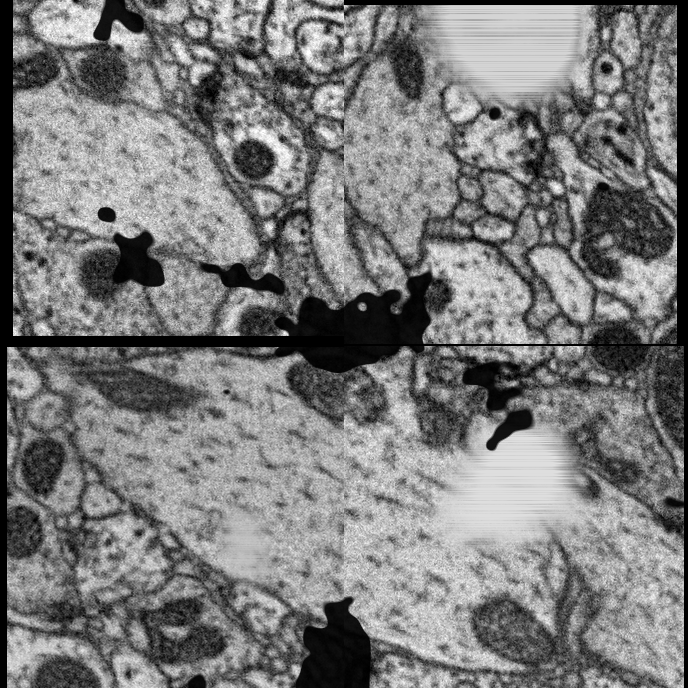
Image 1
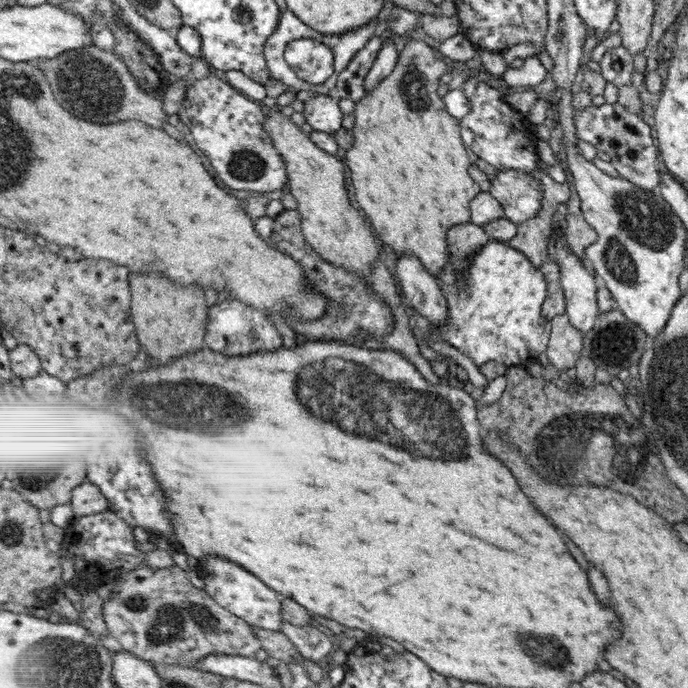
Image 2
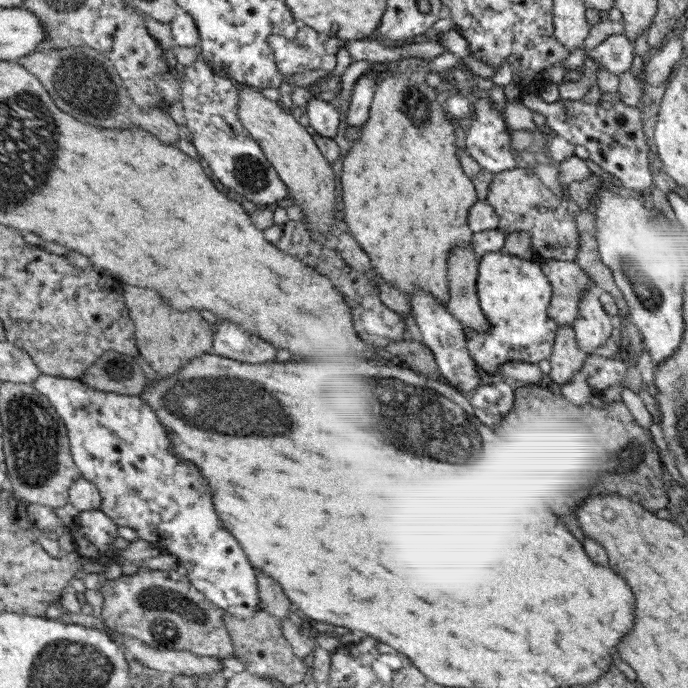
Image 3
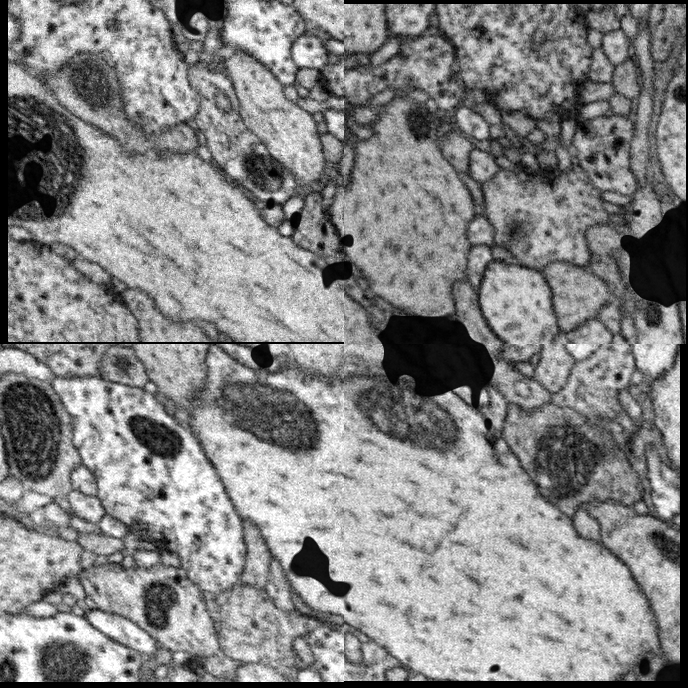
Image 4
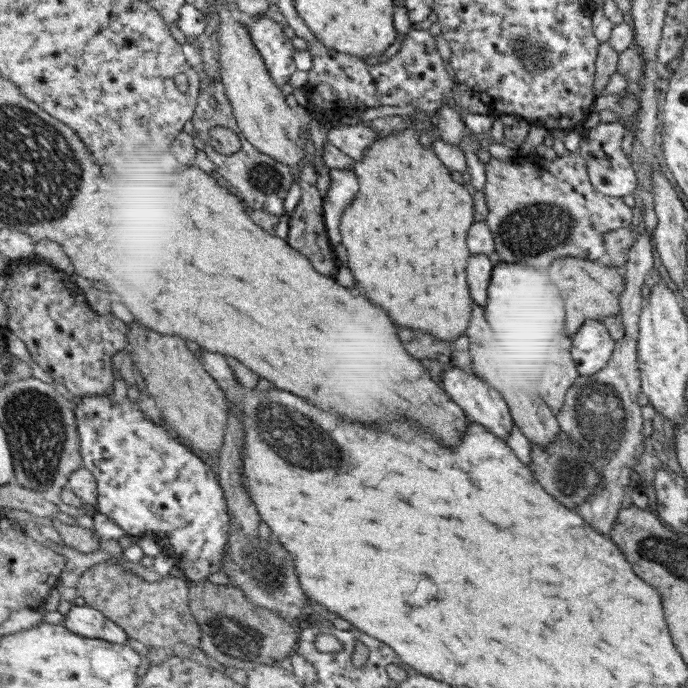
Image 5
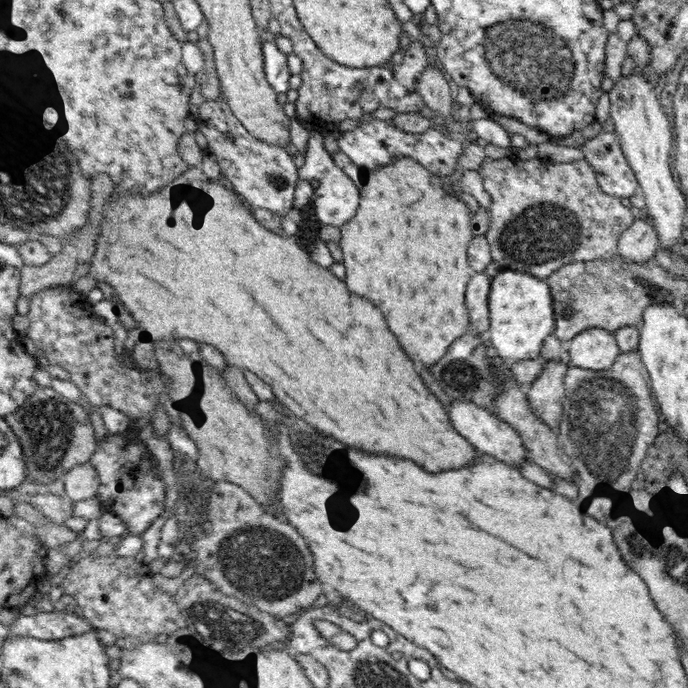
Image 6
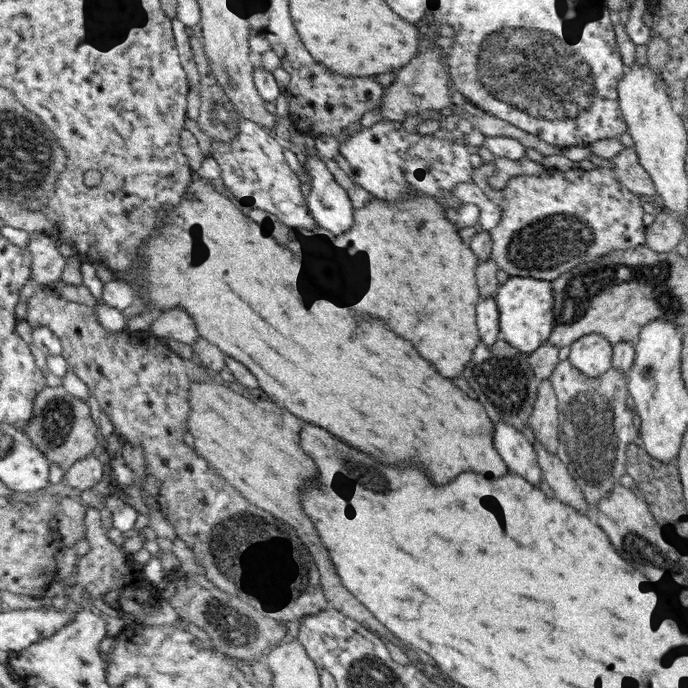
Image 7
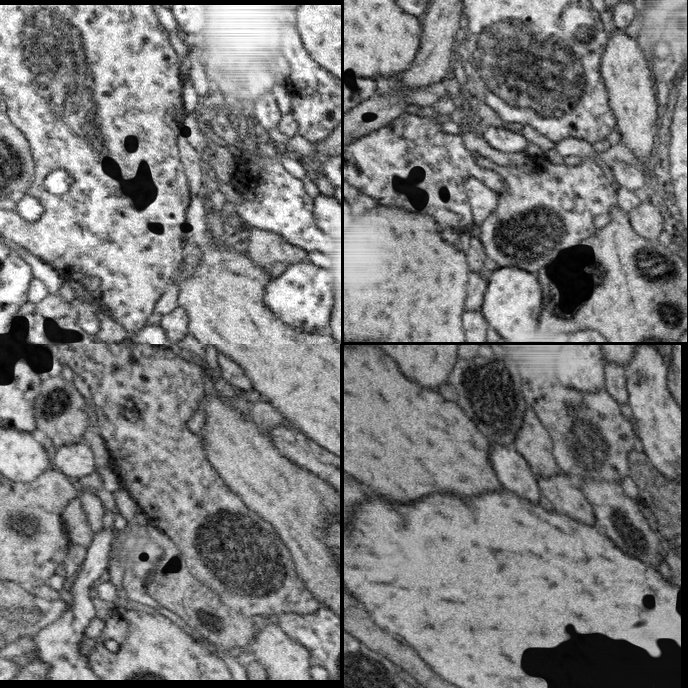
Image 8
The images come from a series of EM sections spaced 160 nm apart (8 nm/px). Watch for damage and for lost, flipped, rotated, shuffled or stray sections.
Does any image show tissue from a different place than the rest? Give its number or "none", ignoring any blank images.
none

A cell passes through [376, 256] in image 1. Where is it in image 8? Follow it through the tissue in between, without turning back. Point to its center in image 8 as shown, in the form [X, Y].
[514, 470]

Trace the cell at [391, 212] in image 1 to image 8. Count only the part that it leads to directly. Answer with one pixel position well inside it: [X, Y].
[400, 283]

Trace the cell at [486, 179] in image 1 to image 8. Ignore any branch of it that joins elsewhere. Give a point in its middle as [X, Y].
[549, 209]

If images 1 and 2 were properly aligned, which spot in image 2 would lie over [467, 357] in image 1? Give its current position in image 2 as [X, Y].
[469, 353]

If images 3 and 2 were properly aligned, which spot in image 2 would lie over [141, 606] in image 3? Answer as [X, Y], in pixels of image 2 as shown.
[138, 602]

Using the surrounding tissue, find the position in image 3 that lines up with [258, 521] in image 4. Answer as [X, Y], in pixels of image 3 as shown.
[259, 527]

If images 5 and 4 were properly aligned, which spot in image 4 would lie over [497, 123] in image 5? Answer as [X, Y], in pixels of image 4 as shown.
[495, 127]

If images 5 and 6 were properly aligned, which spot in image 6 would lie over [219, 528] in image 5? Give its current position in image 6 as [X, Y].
[226, 528]

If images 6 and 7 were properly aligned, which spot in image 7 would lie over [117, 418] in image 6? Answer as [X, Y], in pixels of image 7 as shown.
[112, 413]

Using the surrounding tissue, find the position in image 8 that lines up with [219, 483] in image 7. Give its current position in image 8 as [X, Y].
[210, 479]

